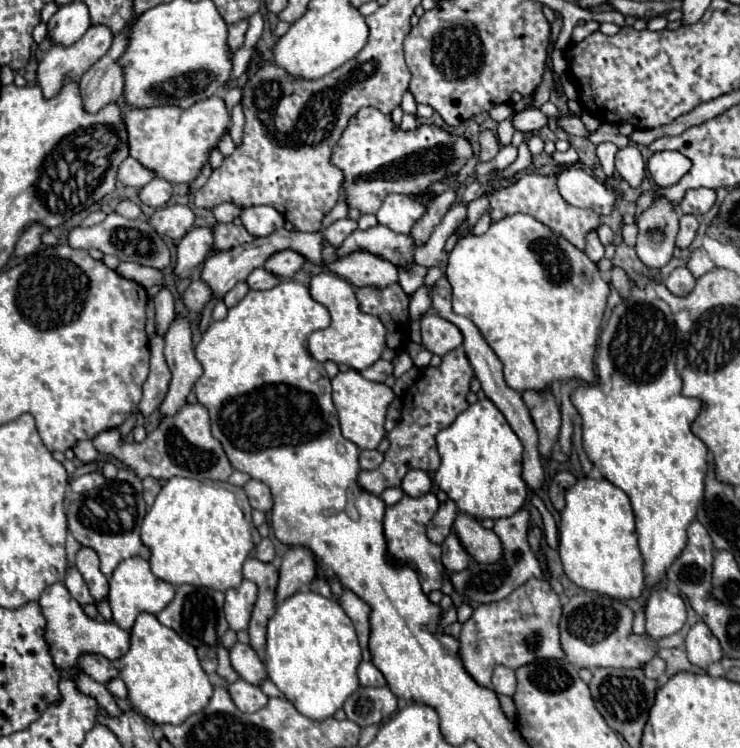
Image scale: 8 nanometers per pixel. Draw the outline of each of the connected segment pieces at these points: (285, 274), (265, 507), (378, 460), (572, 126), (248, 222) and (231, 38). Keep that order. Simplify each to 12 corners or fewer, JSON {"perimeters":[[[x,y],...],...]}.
{"perimeters":[[[282,250],[264,268],[290,280],[306,260],[298,252]],[[250,480],[244,486],[252,508],[272,510],[272,492],[266,484]],[[378,450],[360,452],[360,468],[376,470],[384,456]],[[580,116],[558,120],[558,124],[574,136],[590,136]],[[272,206],[244,208],[240,218],[252,236],[284,226]],[[248,20],[230,26],[228,46],[234,50],[242,46]]]}

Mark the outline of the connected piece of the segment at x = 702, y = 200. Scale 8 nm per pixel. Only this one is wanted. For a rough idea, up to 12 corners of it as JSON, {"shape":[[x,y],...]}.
{"shape":[[710,188],[688,190],[680,210],[696,218],[716,202]]}

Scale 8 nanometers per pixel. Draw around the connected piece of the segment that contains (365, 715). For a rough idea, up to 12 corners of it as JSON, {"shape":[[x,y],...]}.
{"shape":[[360,686],[344,704],[358,726],[380,724],[396,710],[388,686]]}

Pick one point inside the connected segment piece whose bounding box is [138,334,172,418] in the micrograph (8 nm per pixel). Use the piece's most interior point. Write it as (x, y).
(156, 385)

